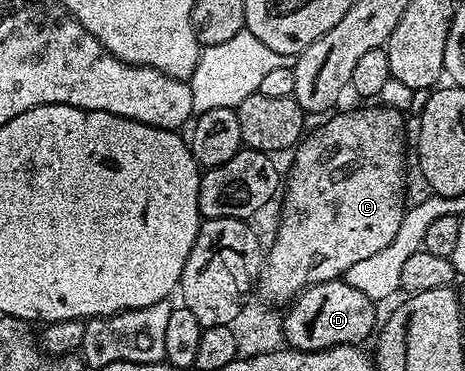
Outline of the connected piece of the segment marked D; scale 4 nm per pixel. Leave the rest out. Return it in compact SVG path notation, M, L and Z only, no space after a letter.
M342 279L311 285L290 302L289 308L282 314L284 342L290 348L299 349L302 353L332 349L338 345L359 345L371 332L371 336L376 332L375 309L377 309L376 302L371 301L369 295L365 295L365 291L357 291L357 287L349 287L349 283Z

